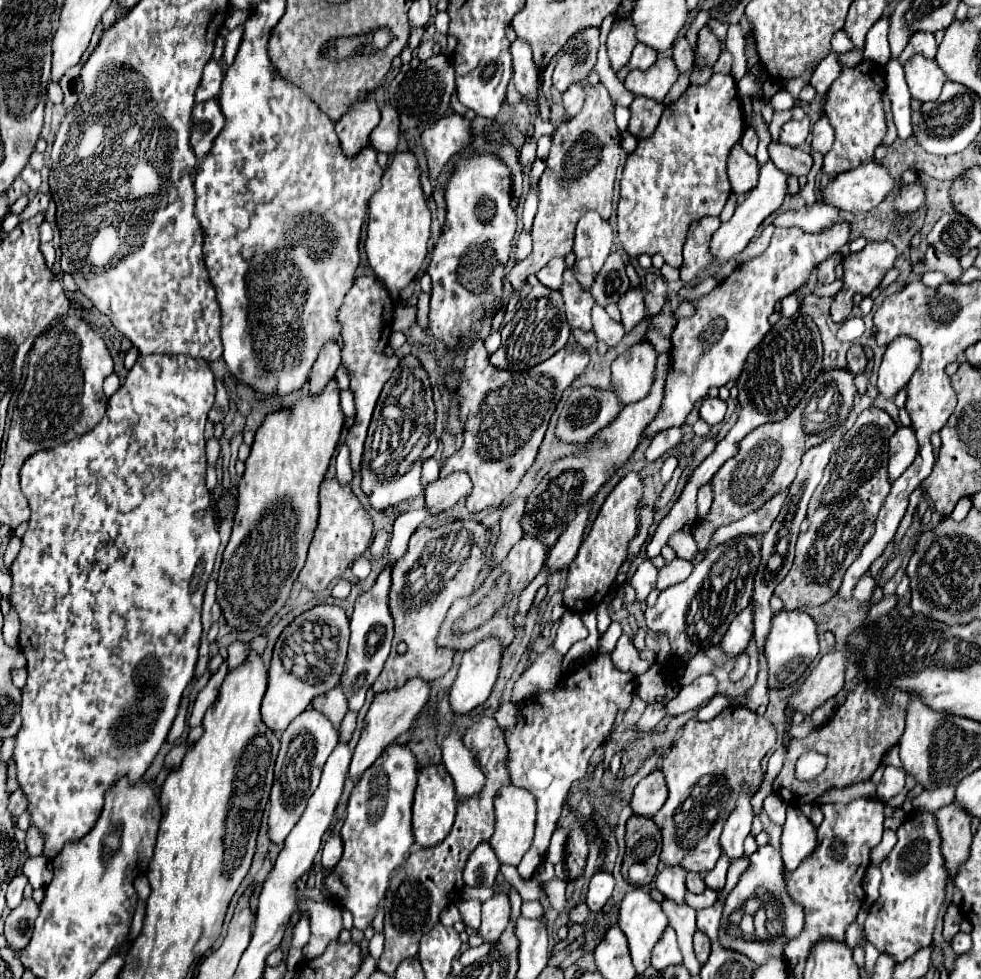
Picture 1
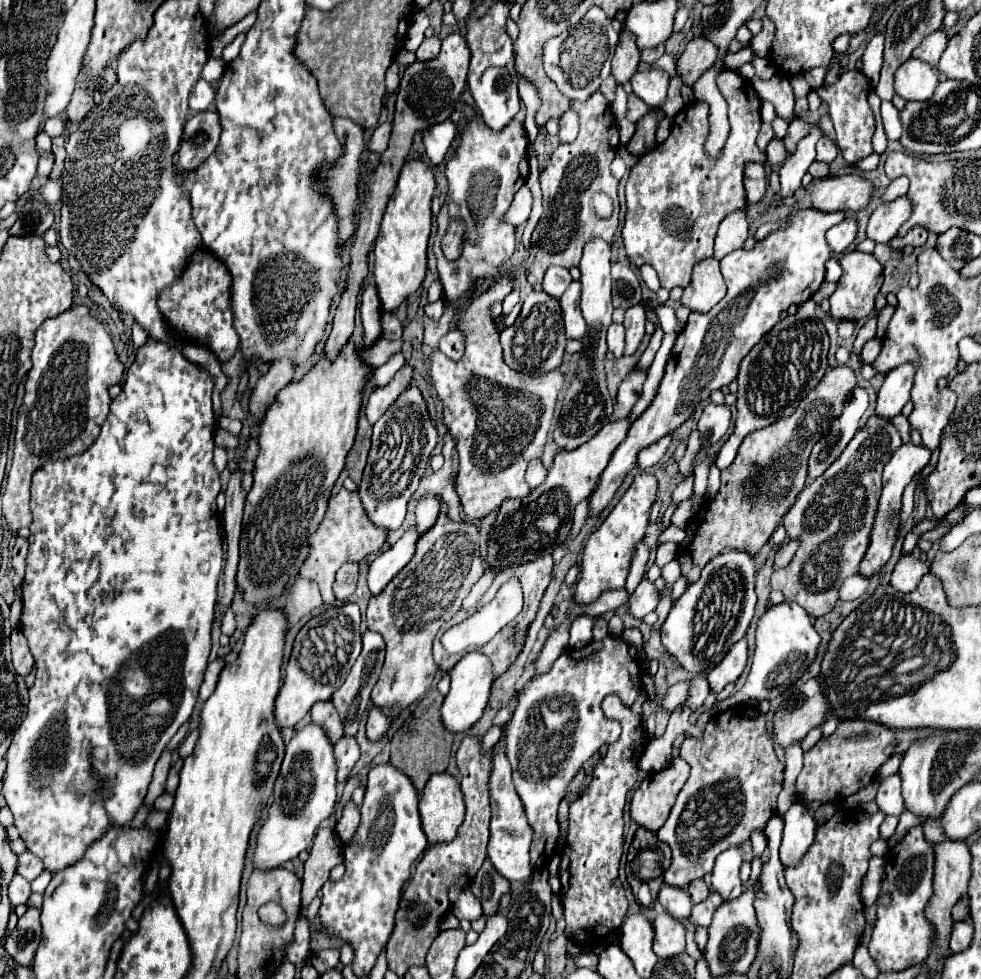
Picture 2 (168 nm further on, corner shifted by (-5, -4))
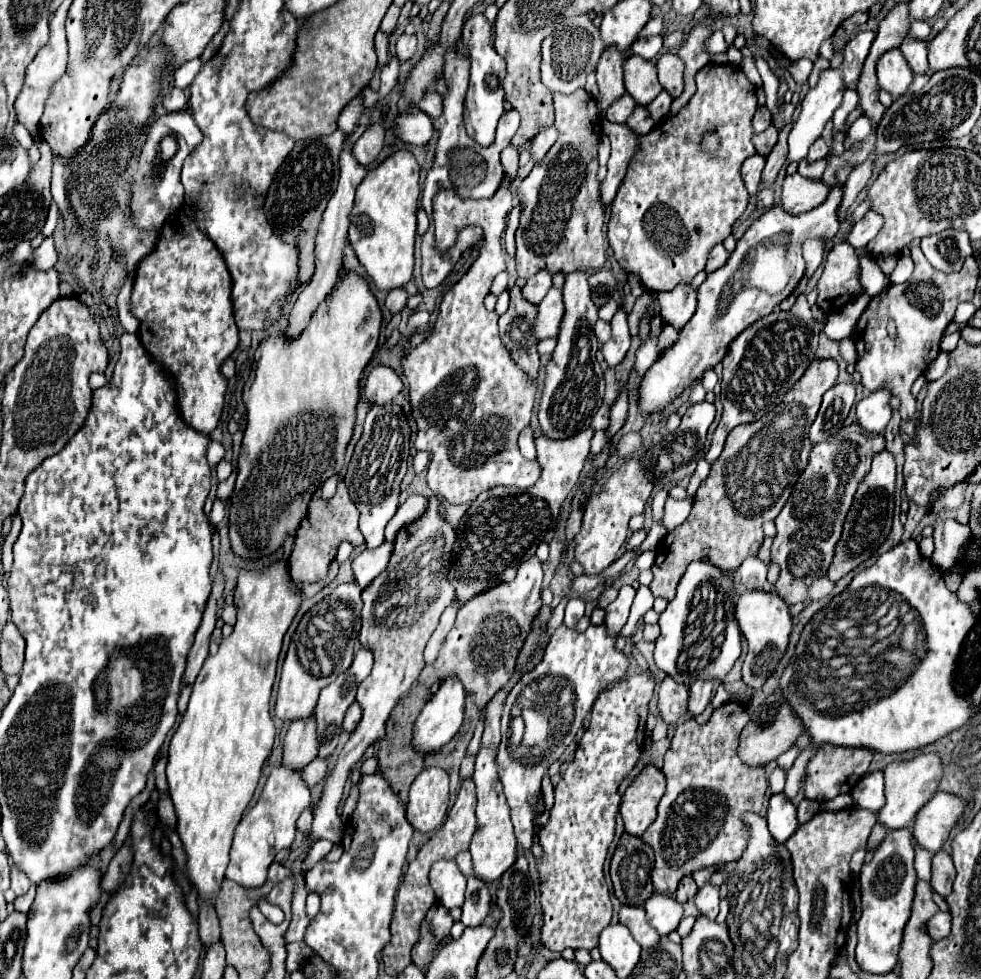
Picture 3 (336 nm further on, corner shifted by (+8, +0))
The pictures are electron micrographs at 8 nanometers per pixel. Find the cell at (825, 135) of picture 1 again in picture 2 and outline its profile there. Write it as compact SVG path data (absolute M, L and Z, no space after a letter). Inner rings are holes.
M822 137L816 145L816 161L824 161L824 163L832 163L838 155L838 147L836 143L832 143L828 137Z

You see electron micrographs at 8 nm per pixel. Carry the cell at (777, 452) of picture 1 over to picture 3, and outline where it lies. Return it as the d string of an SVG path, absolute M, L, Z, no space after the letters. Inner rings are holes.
M835 359L811 361L803 377L765 419L739 425L729 433L721 457L711 465L709 477L697 489L691 515L663 539L661 553L657 549L653 565L655 579L649 585L655 597L671 601L691 561L711 561L721 571L733 573L745 557L757 555L763 543L763 523L779 515L793 485L809 463L813 447L809 429L817 417L825 391L837 383L837 367Z

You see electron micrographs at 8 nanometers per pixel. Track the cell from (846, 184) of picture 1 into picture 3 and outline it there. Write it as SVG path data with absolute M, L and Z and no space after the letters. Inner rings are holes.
M799 173L787 175L781 191L781 207L791 215L799 215L819 207L827 195L829 187L823 181L811 181Z

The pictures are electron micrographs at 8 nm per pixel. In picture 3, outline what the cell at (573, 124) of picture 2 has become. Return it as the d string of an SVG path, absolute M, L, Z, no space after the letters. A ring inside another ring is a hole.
M549 127L545 131L541 131L533 141L531 141L531 159L537 163L545 157L545 153L551 149L551 145L557 141L557 129Z

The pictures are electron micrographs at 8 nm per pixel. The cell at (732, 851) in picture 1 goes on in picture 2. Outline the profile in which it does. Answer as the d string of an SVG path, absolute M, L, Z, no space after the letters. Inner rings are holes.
M732 845L726 851L722 851L716 859L712 871L712 887L724 897L724 901L734 899L742 893L742 881L740 881L742 855L744 855L742 845Z

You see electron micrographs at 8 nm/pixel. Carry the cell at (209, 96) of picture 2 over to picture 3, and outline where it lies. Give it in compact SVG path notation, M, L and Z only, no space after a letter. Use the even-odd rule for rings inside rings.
M173 87L173 89L169 89L169 91L165 93L165 97L161 99L161 105L163 105L163 109L165 109L167 113L173 113L173 111L181 111L181 109L187 105L187 99L189 99L187 91Z

